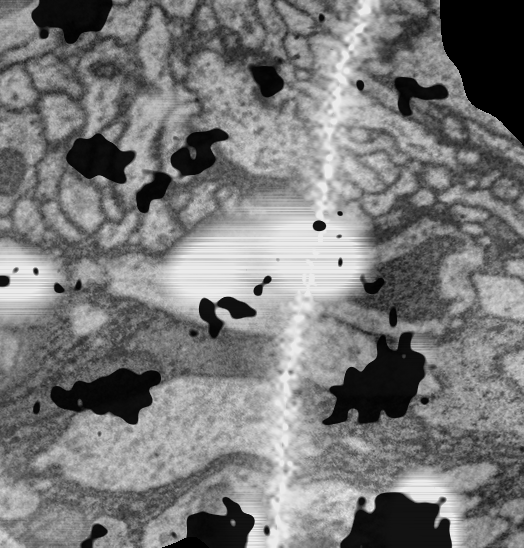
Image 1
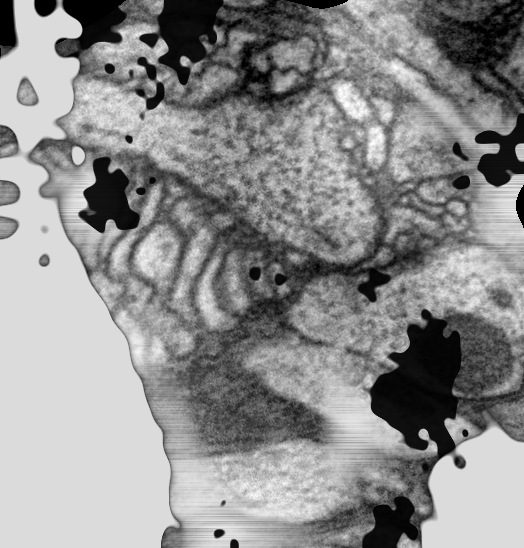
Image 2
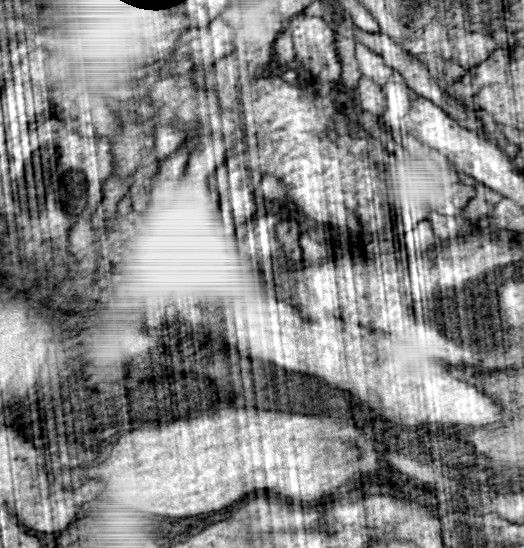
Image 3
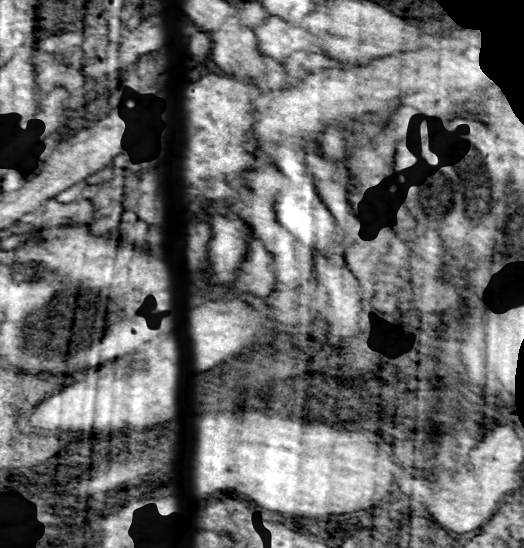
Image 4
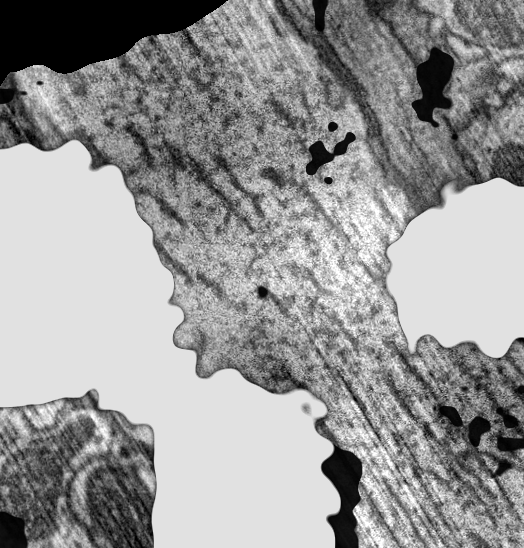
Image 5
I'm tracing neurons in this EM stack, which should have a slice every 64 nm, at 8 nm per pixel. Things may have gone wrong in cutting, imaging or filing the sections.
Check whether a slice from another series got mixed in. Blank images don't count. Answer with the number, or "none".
5

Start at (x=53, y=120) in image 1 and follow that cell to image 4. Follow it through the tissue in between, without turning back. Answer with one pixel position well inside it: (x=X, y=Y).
(x=372, y=169)

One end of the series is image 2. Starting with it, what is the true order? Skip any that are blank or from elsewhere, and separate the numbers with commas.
2, 4, 3, 1

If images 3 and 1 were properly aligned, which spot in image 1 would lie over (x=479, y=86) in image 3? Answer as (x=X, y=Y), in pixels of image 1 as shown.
(x=397, y=61)

